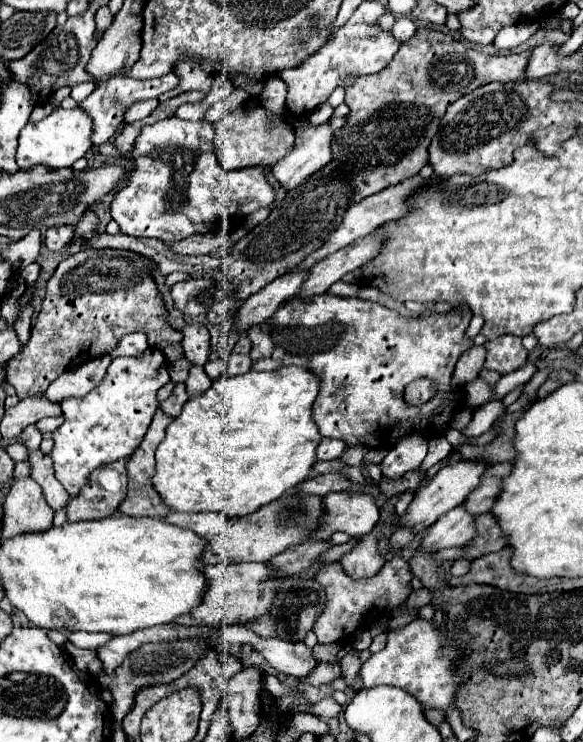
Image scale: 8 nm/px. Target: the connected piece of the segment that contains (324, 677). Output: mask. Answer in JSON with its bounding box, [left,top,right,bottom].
[304,663,342,687]

